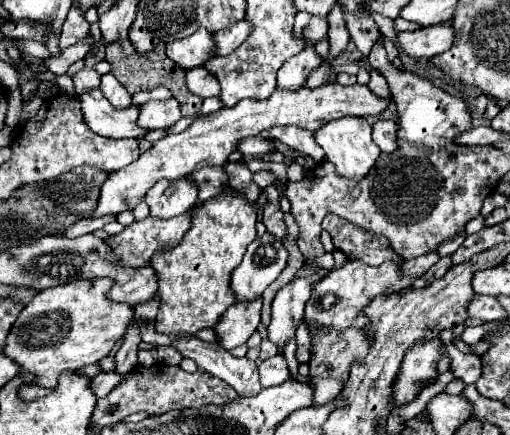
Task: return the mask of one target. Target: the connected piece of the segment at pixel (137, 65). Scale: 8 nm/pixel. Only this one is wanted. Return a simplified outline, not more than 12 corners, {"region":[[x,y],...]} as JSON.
{"region":[[130,39],[106,45],[112,75],[136,93],[164,85],[184,115],[202,101],[164,43],[138,53]]}

